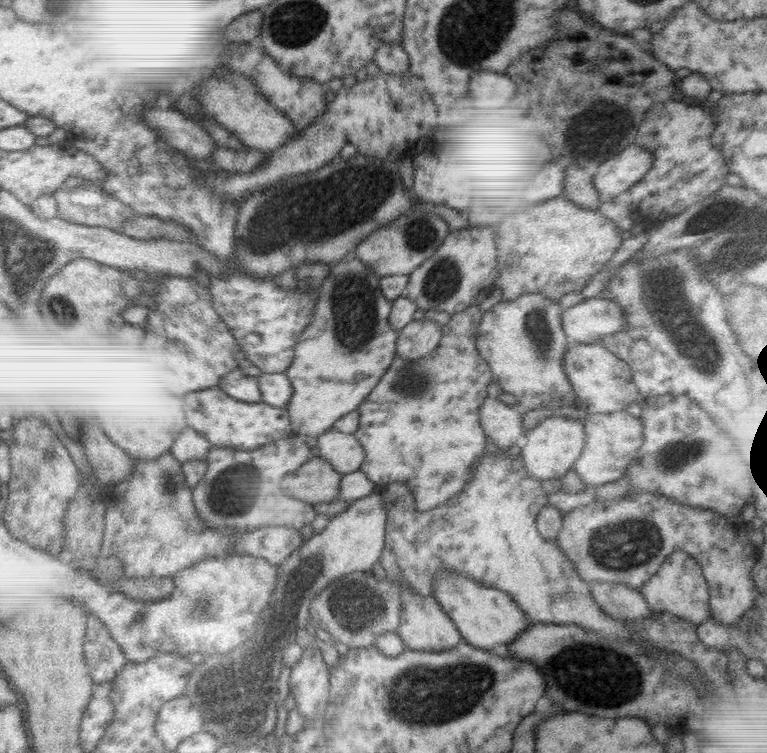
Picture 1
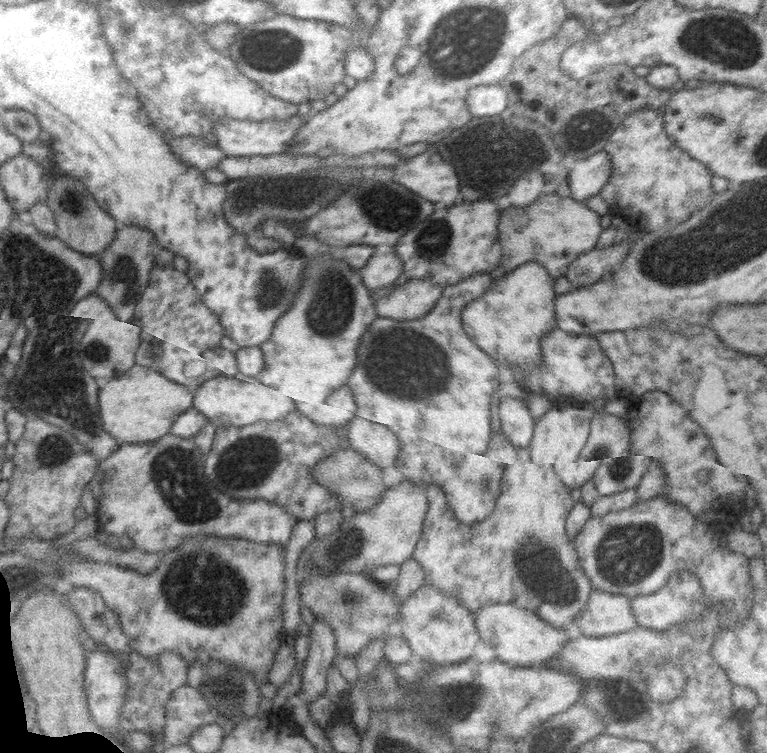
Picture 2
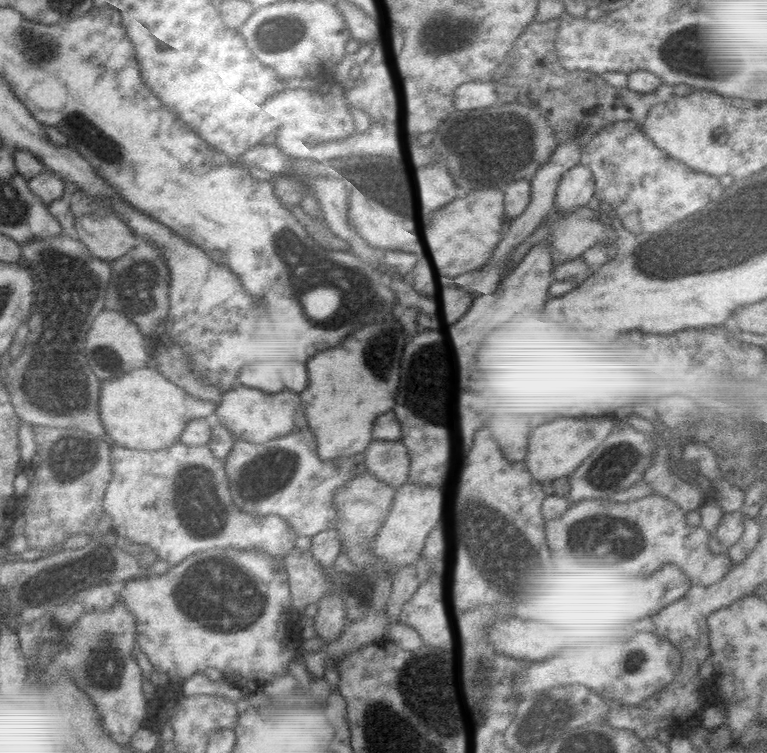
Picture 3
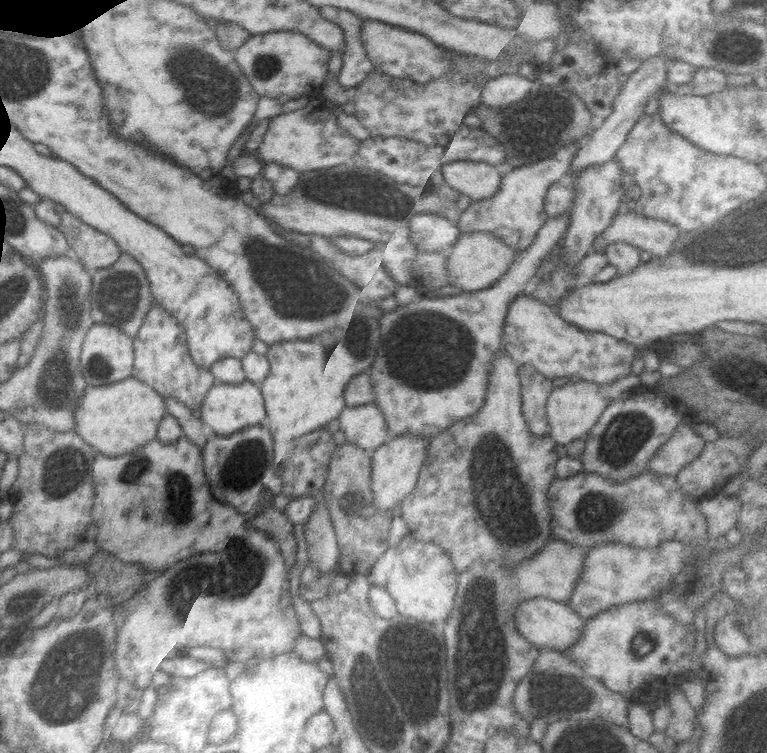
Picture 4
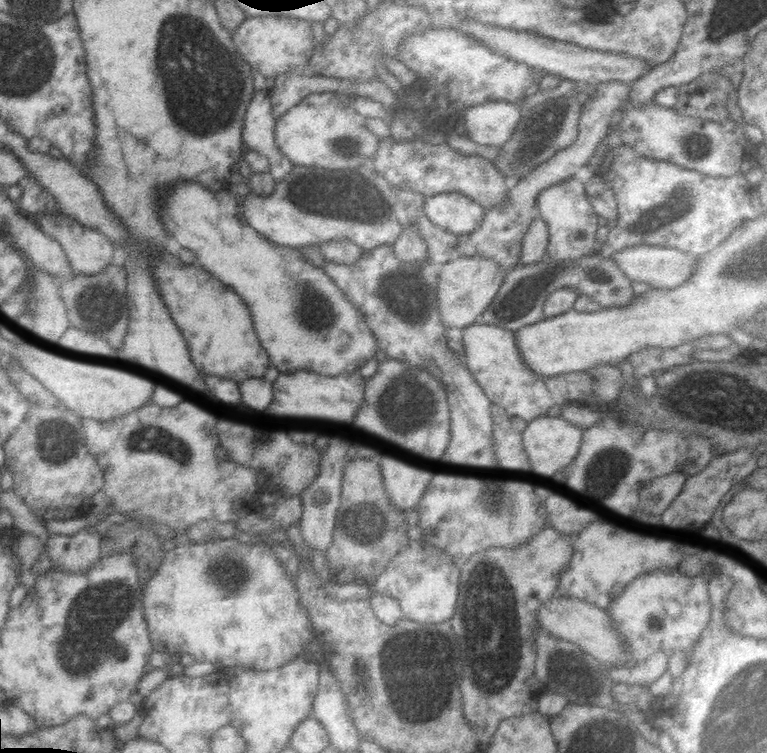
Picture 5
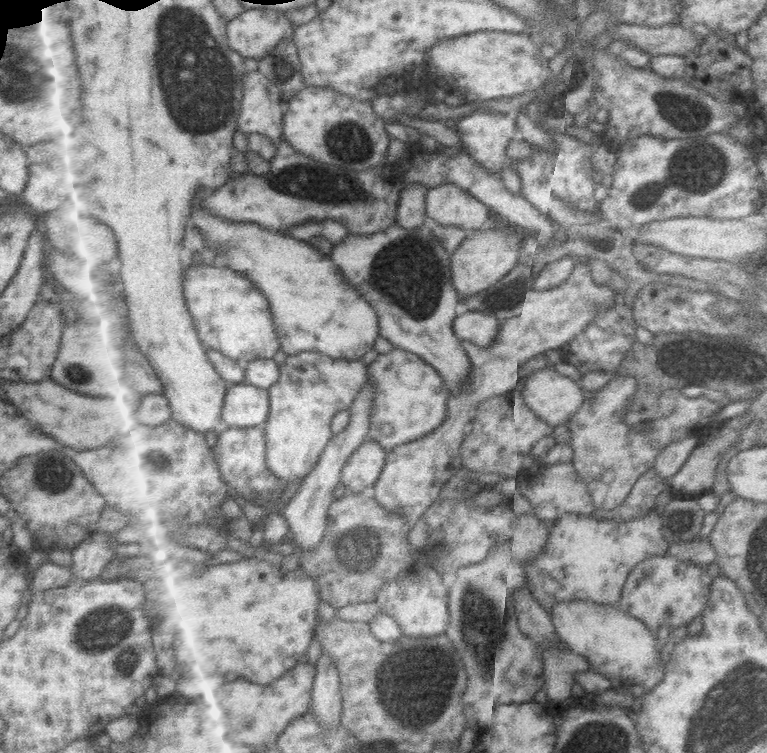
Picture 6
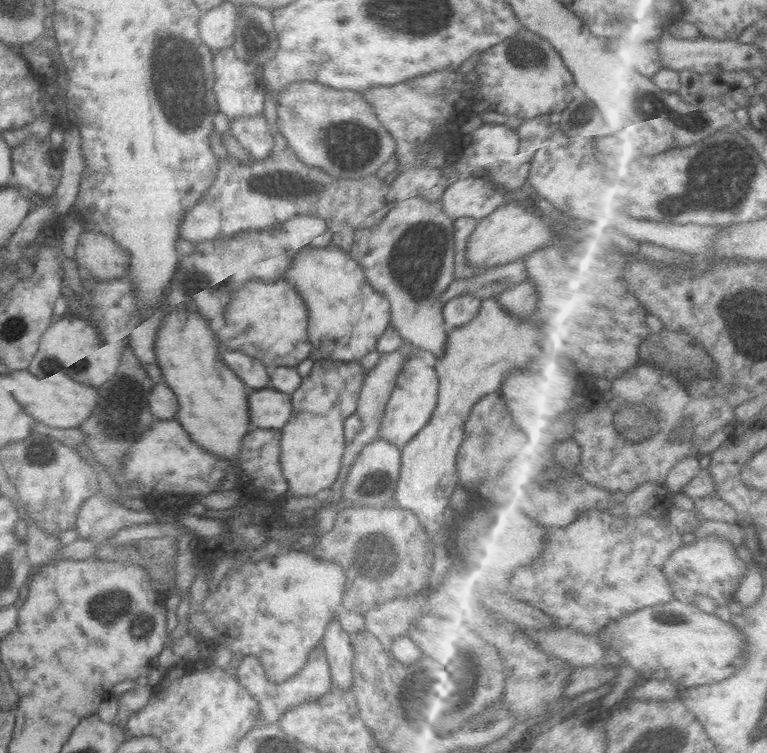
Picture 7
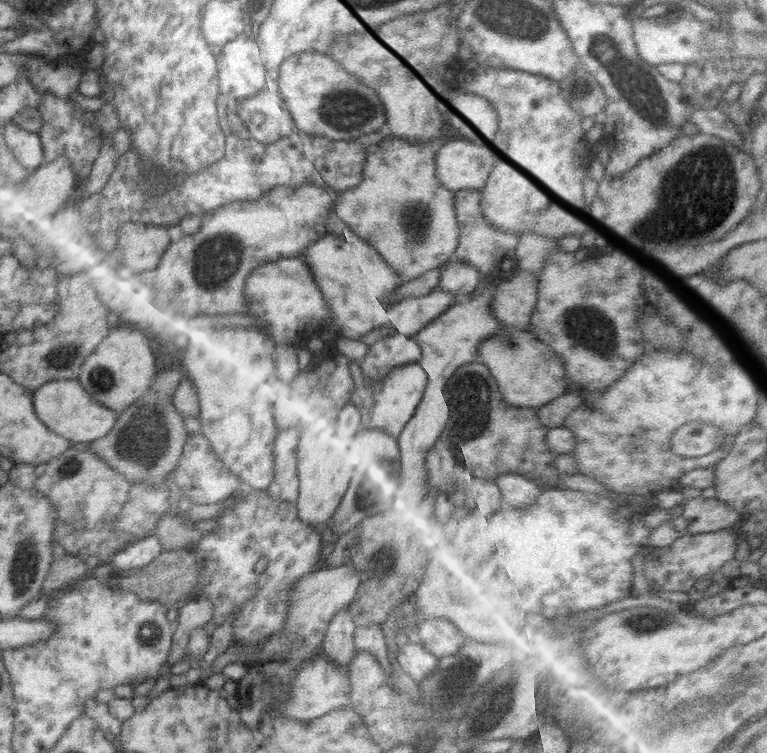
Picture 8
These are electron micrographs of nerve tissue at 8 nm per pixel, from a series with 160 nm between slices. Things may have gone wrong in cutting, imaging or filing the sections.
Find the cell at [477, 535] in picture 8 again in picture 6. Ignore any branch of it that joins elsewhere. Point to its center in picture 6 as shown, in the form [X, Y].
[503, 668]

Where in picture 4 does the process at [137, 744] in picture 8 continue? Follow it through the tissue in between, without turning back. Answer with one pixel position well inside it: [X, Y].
[187, 707]

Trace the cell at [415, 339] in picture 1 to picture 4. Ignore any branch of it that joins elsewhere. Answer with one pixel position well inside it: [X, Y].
[479, 258]

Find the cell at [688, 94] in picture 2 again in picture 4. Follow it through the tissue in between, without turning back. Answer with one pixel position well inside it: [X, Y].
[751, 123]

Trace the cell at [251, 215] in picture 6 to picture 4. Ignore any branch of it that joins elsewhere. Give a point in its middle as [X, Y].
[342, 201]

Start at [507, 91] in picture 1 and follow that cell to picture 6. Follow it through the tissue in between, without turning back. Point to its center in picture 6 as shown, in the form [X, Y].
[484, 134]

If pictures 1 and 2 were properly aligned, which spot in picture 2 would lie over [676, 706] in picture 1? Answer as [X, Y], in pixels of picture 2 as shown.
[683, 732]

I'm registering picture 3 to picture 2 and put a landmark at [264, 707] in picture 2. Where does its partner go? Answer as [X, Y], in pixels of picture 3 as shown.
[267, 708]

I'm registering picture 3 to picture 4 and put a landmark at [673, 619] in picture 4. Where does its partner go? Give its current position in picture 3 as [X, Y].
[671, 629]

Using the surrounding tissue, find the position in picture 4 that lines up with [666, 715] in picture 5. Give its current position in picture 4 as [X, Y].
[662, 732]

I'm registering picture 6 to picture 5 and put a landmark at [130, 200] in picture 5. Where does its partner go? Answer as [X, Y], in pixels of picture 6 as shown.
[131, 190]

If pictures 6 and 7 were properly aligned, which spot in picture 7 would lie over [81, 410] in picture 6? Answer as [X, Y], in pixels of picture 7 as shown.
[76, 391]

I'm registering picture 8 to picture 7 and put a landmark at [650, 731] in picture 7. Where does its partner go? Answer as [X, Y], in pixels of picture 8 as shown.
[598, 739]

